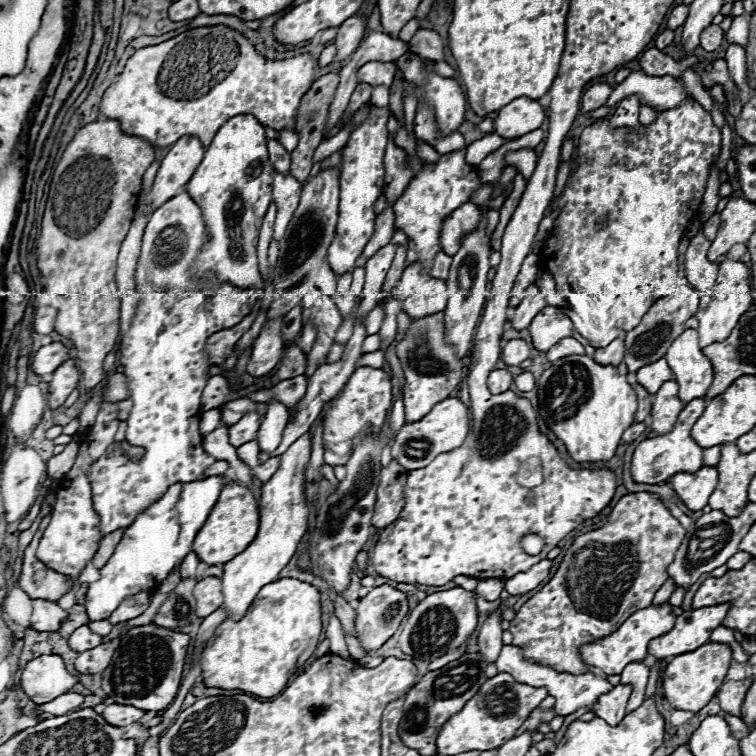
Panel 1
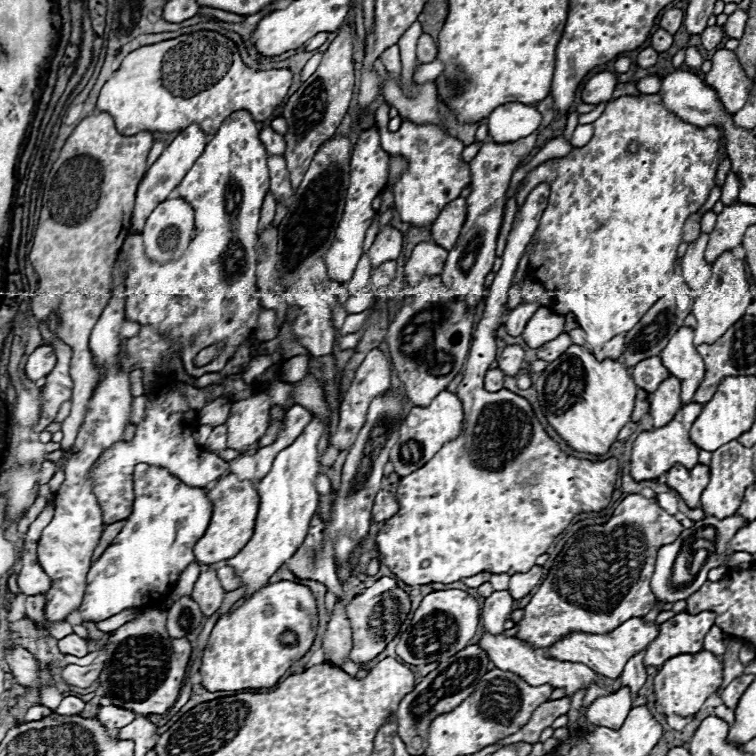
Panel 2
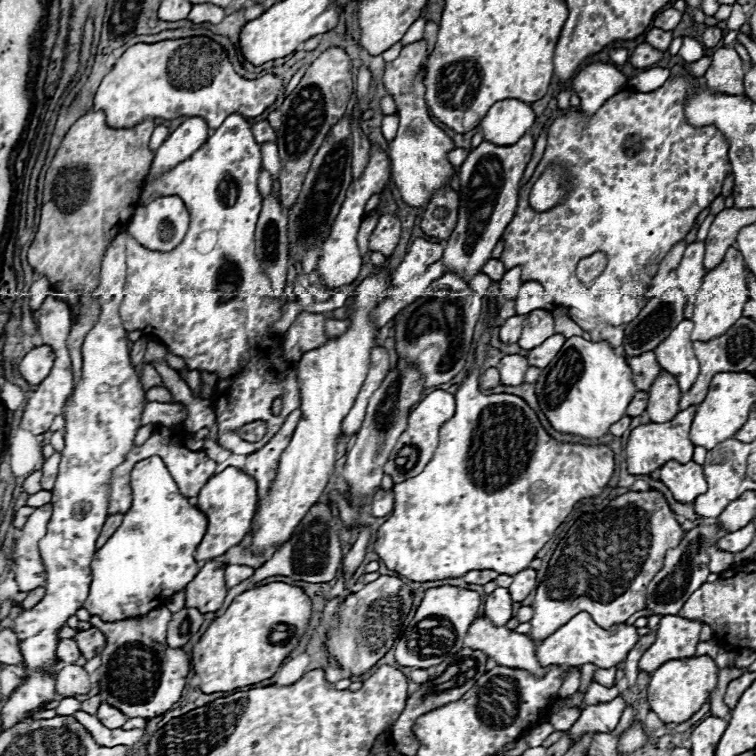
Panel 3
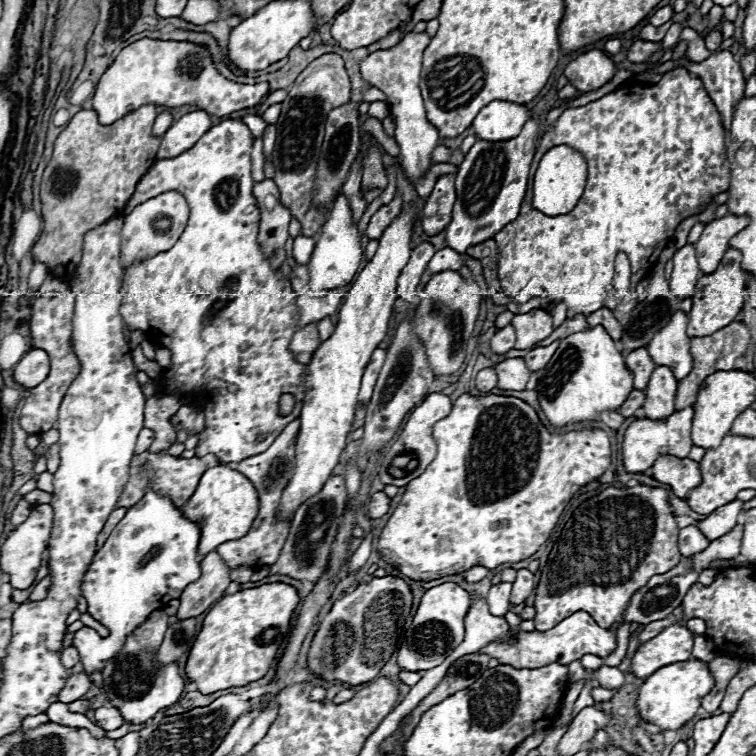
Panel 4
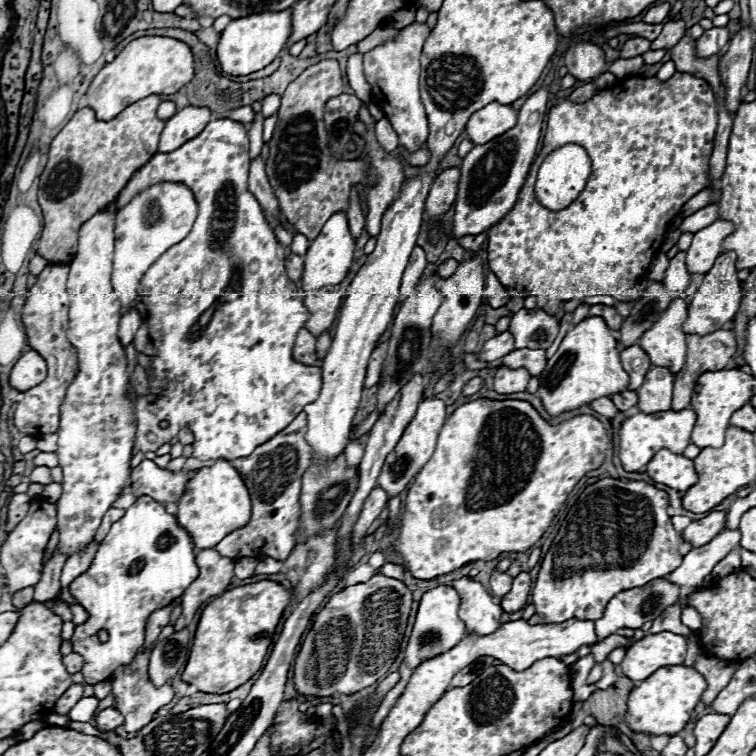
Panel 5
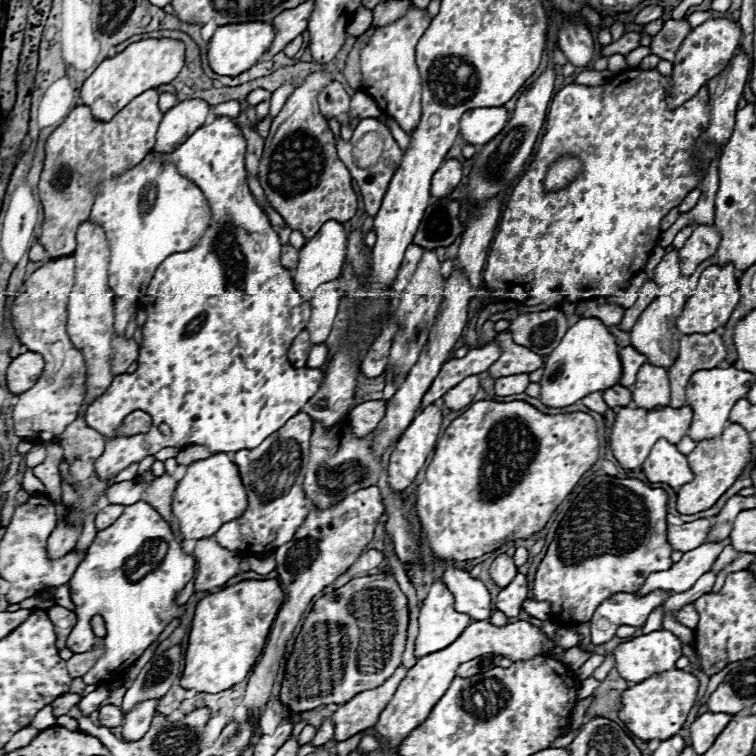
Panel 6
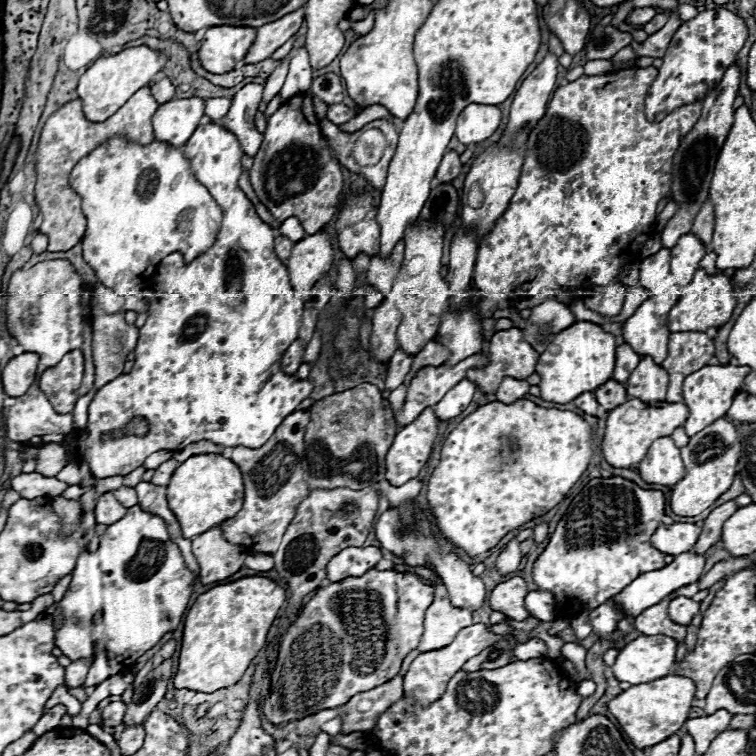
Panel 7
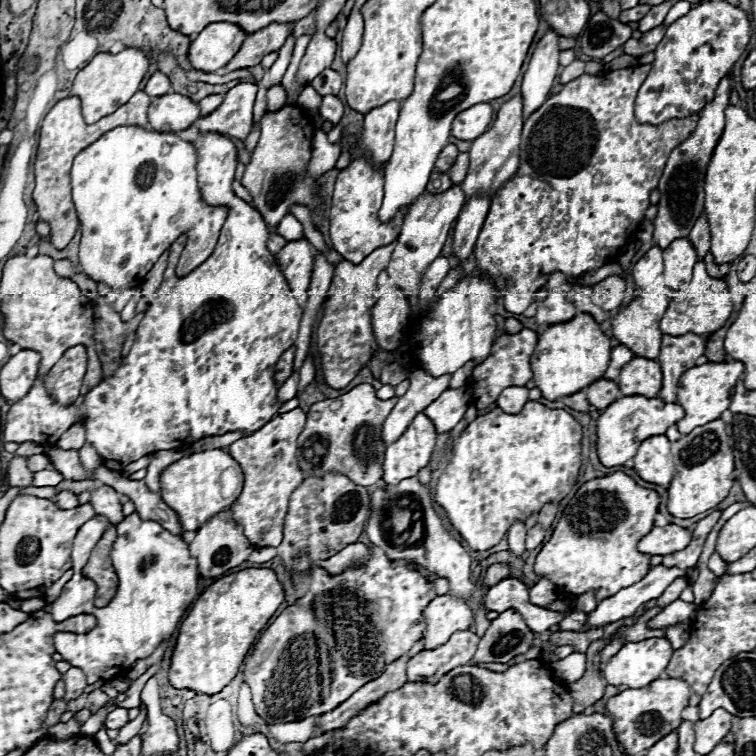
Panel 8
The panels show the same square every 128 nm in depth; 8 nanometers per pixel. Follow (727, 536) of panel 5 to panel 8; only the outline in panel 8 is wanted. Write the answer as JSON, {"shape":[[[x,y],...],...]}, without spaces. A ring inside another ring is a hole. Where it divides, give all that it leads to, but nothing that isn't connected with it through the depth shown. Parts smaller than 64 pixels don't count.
{"shape":[[[654,566],[640,582],[620,590],[612,598],[602,600],[594,612],[588,614],[588,626],[606,626],[610,622],[618,622],[624,618],[630,618],[636,614],[638,608],[642,608],[648,600],[658,598],[664,594],[664,590],[676,580],[686,576],[688,570],[680,568],[666,568],[666,566]]]}

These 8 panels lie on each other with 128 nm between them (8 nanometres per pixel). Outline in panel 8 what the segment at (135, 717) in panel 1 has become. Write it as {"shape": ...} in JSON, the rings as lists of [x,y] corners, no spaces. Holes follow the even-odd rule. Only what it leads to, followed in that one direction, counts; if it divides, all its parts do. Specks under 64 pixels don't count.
{"shape":[[[114,708],[114,710],[106,716],[106,728],[120,730],[126,722],[128,722],[128,710],[126,710],[126,708]]]}

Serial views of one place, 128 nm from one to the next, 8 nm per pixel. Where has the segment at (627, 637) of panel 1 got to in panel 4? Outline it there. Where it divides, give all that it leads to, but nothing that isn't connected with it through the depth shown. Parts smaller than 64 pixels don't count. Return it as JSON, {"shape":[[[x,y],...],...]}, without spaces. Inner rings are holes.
{"shape":[[[576,612],[556,624],[552,630],[546,632],[518,632],[514,630],[514,642],[512,644],[488,644],[480,650],[480,654],[490,654],[492,658],[498,658],[500,664],[510,664],[514,668],[540,668],[548,666],[552,662],[570,664],[574,660],[580,660],[584,654],[594,654],[598,658],[606,658],[616,650],[616,630],[604,630],[600,628],[594,618],[588,612]]]}

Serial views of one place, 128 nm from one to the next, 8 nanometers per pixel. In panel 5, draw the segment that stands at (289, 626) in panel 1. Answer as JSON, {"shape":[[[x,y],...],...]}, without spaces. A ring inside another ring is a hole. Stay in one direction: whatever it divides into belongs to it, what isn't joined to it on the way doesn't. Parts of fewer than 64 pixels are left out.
{"shape":[[[270,580],[246,584],[216,596],[200,616],[182,680],[208,694],[224,694],[248,682],[264,666],[272,636],[290,598],[290,592],[282,584]]]}

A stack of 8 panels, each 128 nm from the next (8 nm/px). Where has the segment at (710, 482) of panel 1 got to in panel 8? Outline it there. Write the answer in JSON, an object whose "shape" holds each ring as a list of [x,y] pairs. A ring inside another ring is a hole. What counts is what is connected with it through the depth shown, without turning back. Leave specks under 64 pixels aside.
{"shape":[[[664,434],[650,436],[640,444],[634,456],[634,470],[642,480],[660,484],[660,486],[666,486],[668,482],[672,482],[672,478],[676,476],[676,468],[672,462],[670,446],[672,444]]]}

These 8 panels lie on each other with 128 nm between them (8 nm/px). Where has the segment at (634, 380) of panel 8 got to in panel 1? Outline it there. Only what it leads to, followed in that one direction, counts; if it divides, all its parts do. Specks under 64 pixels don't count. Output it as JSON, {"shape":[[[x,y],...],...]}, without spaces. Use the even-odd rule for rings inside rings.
{"shape":[[[674,380],[664,382],[662,388],[654,394],[650,428],[656,434],[668,434],[668,430],[672,430],[672,426],[676,424],[676,418],[682,408],[684,402],[678,400],[678,384]]]}

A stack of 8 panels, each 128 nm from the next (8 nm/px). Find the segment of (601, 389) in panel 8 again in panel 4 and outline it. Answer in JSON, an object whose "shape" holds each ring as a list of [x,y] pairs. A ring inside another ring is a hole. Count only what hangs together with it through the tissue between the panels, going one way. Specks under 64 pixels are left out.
{"shape":[[[632,390],[630,396],[628,396],[626,402],[620,406],[618,412],[620,412],[622,416],[626,416],[626,418],[628,418],[628,416],[634,416],[634,412],[644,406],[644,400],[646,400],[646,396],[644,396],[642,390]]]}

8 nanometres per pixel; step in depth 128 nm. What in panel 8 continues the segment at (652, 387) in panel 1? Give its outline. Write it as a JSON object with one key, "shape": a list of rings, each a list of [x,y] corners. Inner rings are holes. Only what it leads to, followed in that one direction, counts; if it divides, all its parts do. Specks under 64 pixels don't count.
{"shape":[[[616,346],[612,348],[612,358],[610,358],[610,364],[608,364],[608,370],[604,374],[604,378],[608,380],[616,380],[620,376],[620,370],[634,358],[634,354],[626,348],[626,346]]]}

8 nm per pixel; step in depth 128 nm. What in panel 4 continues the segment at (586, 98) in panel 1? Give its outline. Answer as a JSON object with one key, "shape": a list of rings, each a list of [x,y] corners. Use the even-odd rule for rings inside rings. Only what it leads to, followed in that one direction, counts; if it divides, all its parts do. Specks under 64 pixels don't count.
{"shape":[[[598,50],[578,56],[564,70],[564,76],[582,94],[602,88],[604,84],[608,84],[614,78],[614,74],[616,74],[614,62]]]}

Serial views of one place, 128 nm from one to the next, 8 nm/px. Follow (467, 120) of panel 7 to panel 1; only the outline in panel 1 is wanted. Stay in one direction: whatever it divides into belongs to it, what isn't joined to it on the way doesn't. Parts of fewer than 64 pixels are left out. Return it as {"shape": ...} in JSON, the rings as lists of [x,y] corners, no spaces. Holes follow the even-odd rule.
{"shape":[[[522,96],[498,110],[498,118],[494,120],[496,134],[504,138],[520,138],[532,130],[538,130],[544,118],[546,114],[542,106],[536,100]]]}

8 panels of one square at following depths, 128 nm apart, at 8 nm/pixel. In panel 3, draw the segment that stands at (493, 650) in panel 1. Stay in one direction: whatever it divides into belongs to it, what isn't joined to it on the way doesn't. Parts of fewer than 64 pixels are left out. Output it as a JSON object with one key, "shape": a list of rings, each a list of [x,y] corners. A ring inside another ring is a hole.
{"shape":[[[496,588],[486,604],[484,604],[484,612],[486,612],[486,618],[490,618],[490,622],[494,626],[504,626],[510,618],[512,618],[512,600],[510,600],[510,594],[506,588]]]}

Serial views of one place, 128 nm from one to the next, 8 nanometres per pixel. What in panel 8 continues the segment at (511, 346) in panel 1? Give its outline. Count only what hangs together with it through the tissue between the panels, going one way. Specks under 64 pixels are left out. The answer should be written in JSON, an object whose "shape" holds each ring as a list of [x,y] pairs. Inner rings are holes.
{"shape":[[[508,386],[502,390],[500,398],[496,400],[496,406],[504,412],[516,414],[522,410],[522,406],[528,402],[528,388],[526,386]]]}

